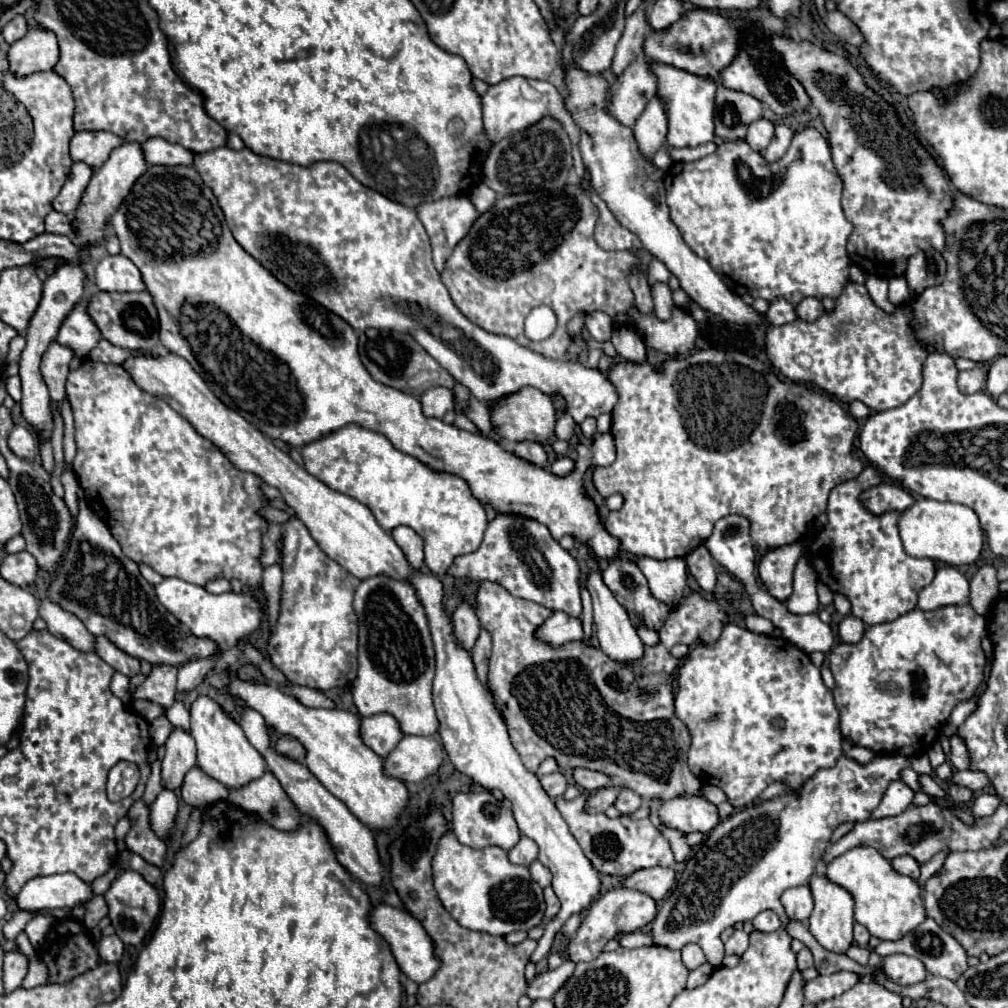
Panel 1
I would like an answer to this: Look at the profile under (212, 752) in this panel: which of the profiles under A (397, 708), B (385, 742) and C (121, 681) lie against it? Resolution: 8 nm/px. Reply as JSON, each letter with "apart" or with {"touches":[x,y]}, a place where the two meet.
{"A":"apart","B":"apart","C":"apart"}

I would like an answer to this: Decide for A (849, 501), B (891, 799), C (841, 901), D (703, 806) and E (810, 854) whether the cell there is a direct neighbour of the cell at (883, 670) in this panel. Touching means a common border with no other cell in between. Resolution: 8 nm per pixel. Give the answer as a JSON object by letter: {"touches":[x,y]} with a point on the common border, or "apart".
{"A":{"touches":[893,619]},"B":"apart","C":"apart","D":"apart","E":{"touches":[894,754]}}

